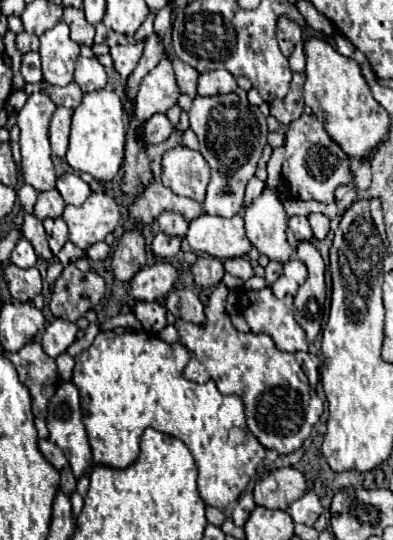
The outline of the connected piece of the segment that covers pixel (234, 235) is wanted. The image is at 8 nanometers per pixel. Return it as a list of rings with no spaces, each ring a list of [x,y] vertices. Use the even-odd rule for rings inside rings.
[[[205,213],[189,223],[185,239],[193,251],[207,253],[217,259],[243,257],[251,249],[241,215],[227,219]]]

